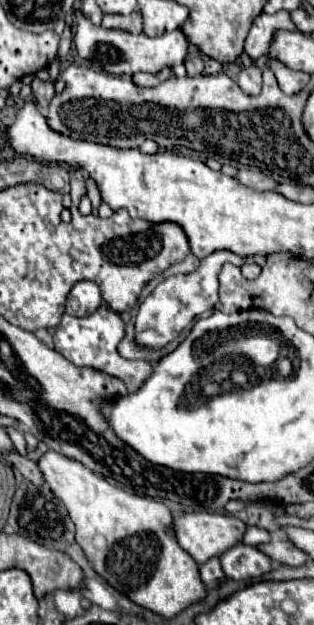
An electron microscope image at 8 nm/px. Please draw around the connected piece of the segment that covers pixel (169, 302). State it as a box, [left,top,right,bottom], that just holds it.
[136,251,266,349]

